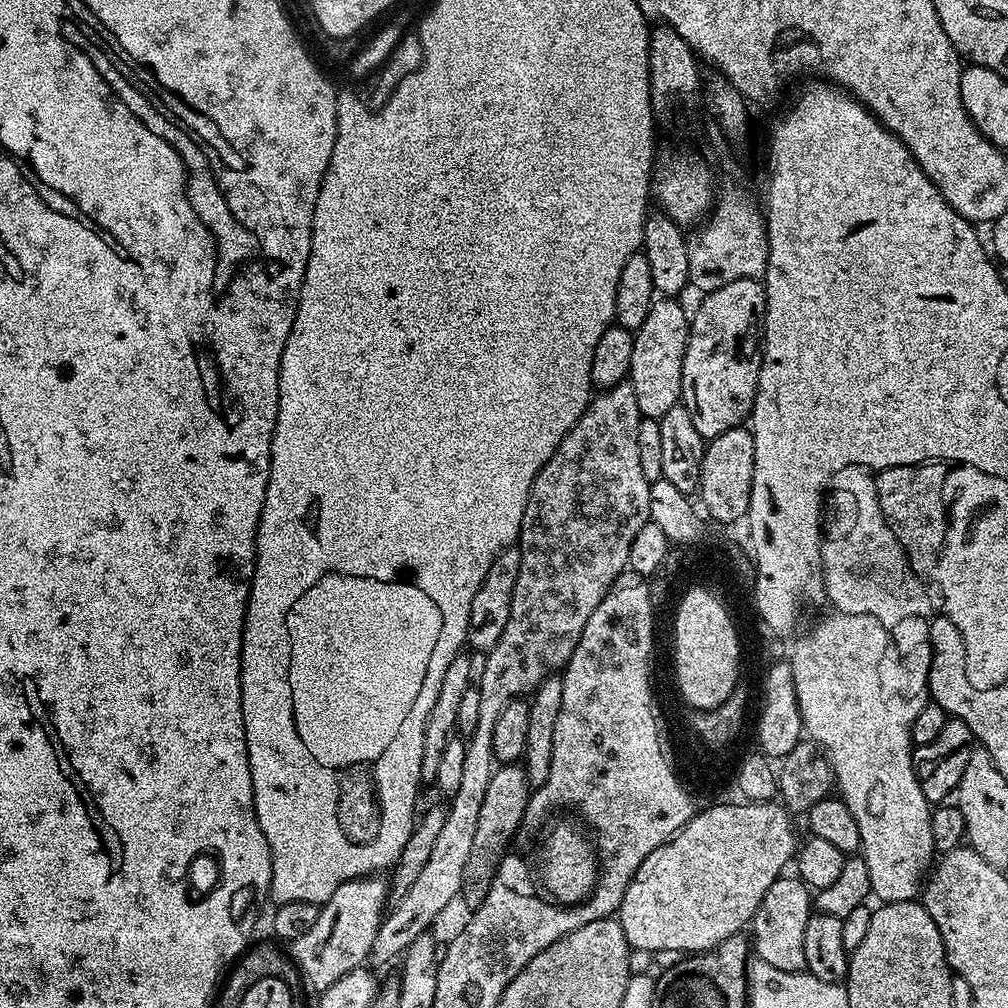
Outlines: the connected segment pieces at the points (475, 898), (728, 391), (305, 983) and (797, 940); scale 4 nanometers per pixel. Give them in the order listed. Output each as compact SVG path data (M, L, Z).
M519 763L502 764L493 771L486 786L486 798L482 798L482 811L478 813L478 830L474 833L474 847L470 849L470 858L464 867L462 895L471 906L483 904L492 885L492 879L496 877L496 867L500 865L500 857L509 851L508 839L516 831L521 831L529 795L528 775L524 773Z
M759 279L755 280L735 280L718 290L707 293L704 300L693 311L690 316L688 326L688 345L686 354L682 362L682 390L680 391L682 402L690 410L690 418L694 422L698 434L703 436L705 441L712 440L718 434L726 434L726 430L741 427L752 415L752 403L756 397L756 387L758 386L758 374L760 373L760 357L762 355L762 321L764 318L764 285Z
M373 874L342 882L342 886L330 894L328 901L319 905L320 913L314 926L290 944L290 959L300 974L300 984L305 993L325 992L338 982L338 978L342 978L342 974L350 974L365 963L364 959L367 961L371 957L374 934L378 934L382 913L389 900L389 881L383 875Z
M781 874L774 886L766 890L766 898L762 898L750 925L750 940L758 959L778 966L778 970L805 971L806 950L802 950L802 941L806 938L806 922L813 911L814 900L807 886L795 875Z

